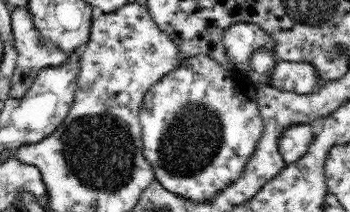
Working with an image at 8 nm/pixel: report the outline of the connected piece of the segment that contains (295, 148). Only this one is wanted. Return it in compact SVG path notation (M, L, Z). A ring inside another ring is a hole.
M309 123L294 124L279 136L278 149L286 164L295 164L308 151L315 134Z

